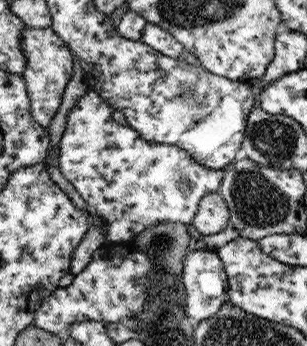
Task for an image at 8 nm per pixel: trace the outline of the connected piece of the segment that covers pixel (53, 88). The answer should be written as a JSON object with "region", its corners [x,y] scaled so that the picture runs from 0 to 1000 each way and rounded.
{"region":[[[88,75],[72,90],[65,136],[85,165],[72,220],[88,237],[88,260],[104,295],[104,341],[140,367],[160,370],[205,298],[208,263],[231,231],[231,211],[241,211],[241,165],[231,165],[225,133],[166,75],[150,81]]]}

